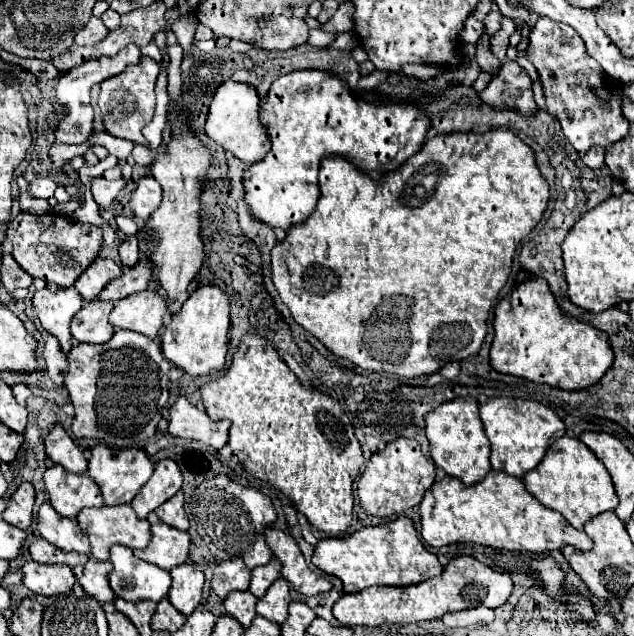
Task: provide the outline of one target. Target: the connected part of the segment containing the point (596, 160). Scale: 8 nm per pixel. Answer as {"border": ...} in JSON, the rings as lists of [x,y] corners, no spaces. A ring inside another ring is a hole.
{"border":[[[593,147],[593,149],[589,149],[589,151],[583,155],[583,163],[585,163],[587,167],[591,167],[591,169],[601,169],[603,157],[605,157],[605,151]]]}

